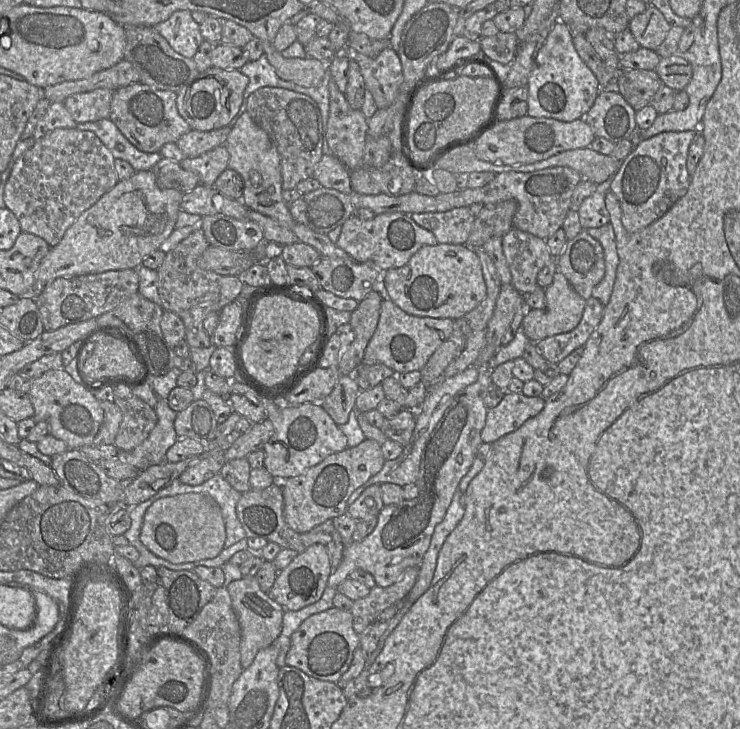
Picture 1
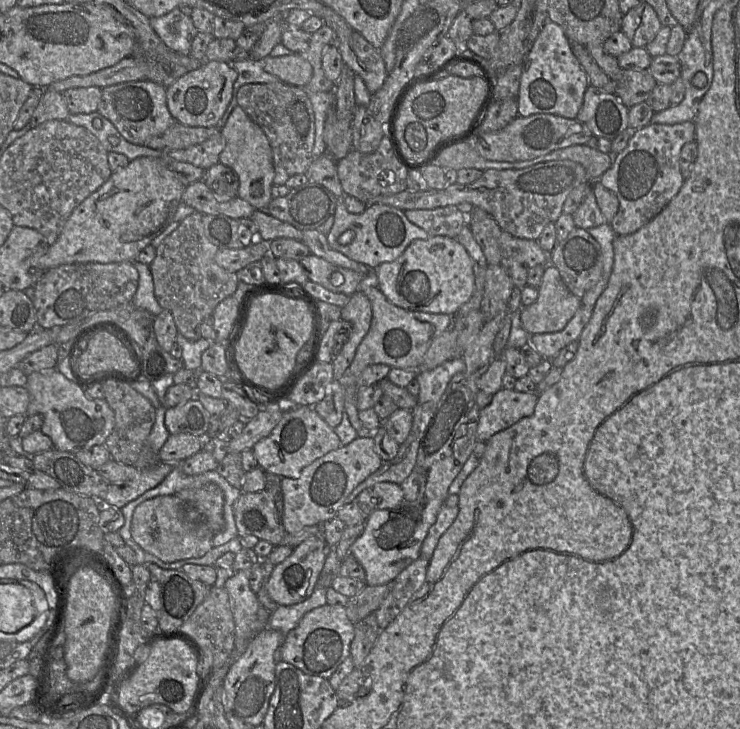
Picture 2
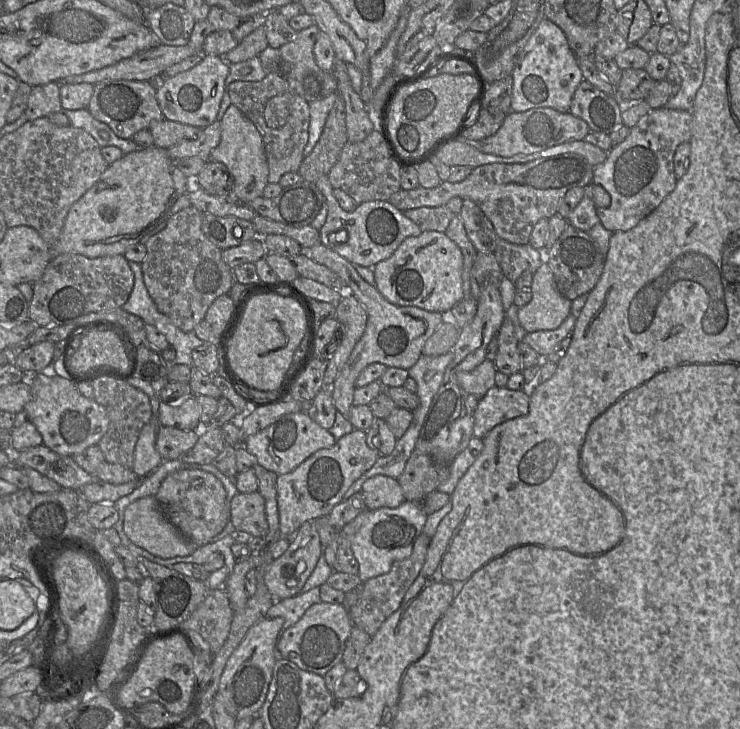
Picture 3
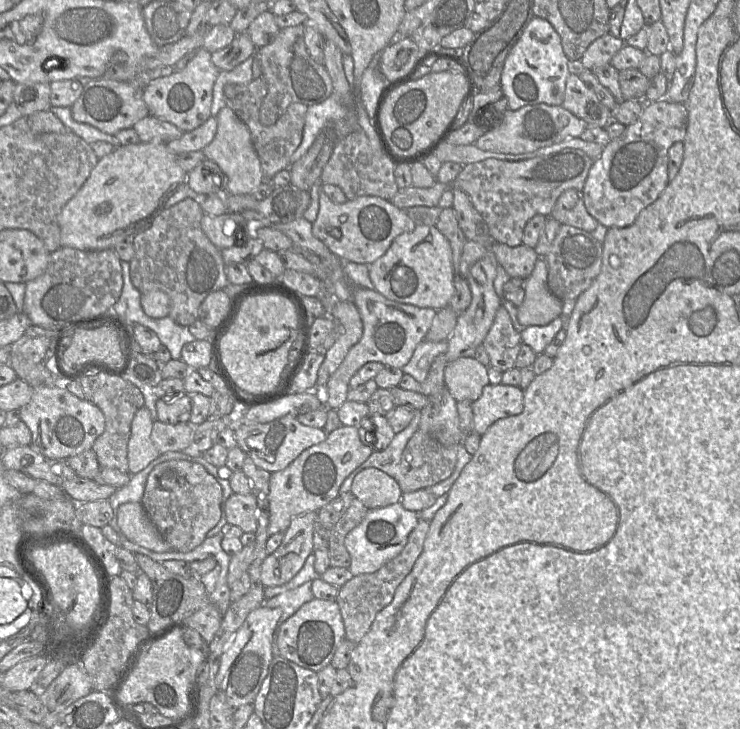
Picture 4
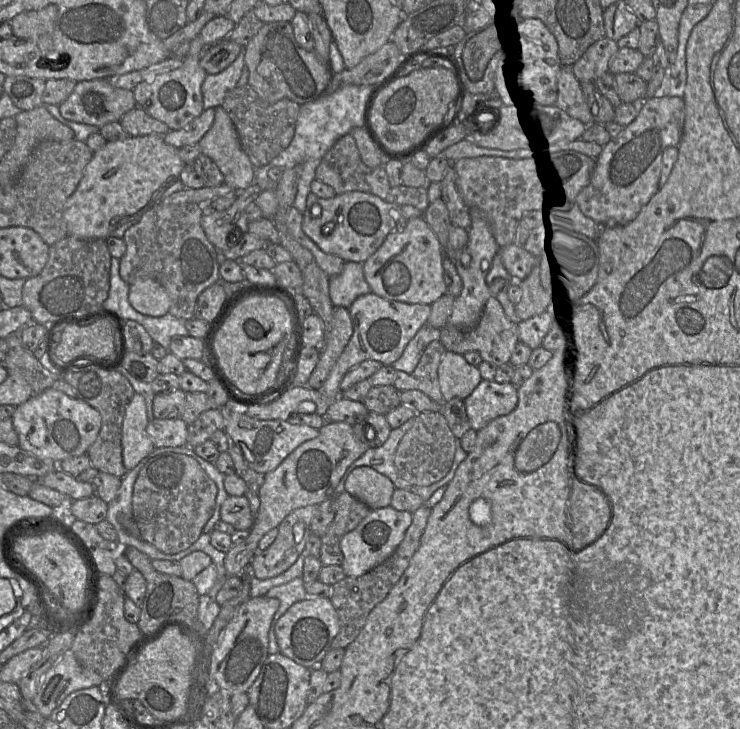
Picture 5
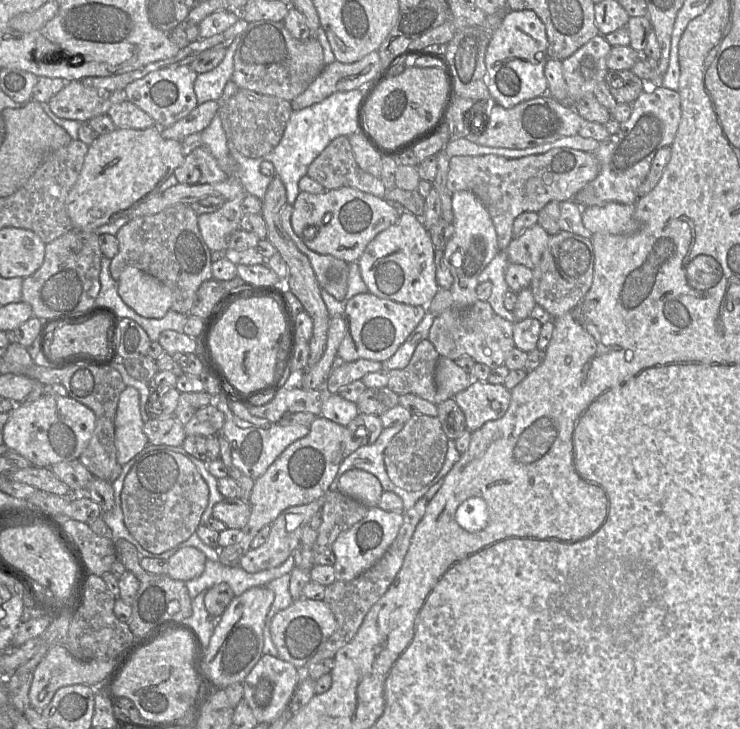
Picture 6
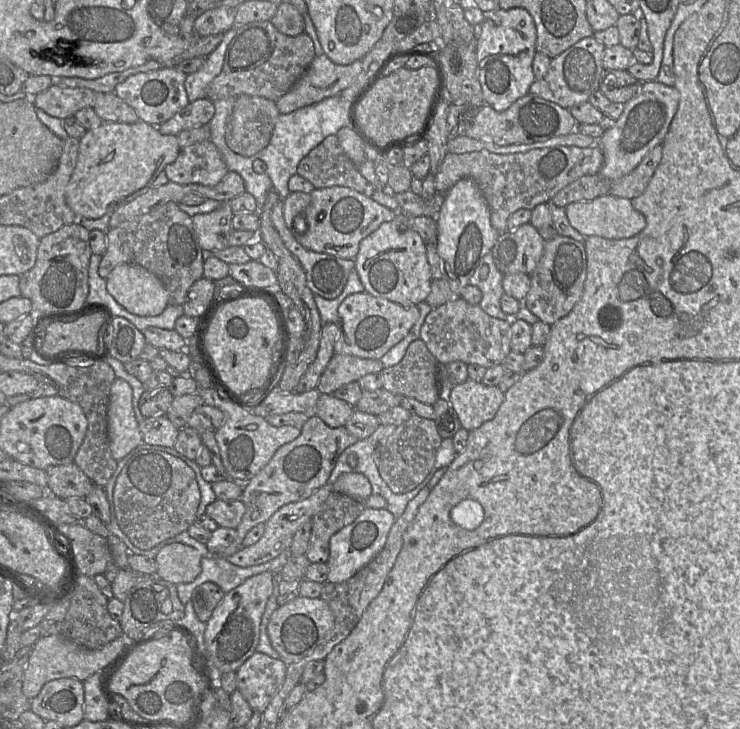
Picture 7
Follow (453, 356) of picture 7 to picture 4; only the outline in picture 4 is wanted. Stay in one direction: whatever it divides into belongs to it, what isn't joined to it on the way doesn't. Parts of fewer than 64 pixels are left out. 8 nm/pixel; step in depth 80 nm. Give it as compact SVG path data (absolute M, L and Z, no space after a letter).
M501 305L481 345L489 356L489 366L502 372L514 368L521 343L520 333L514 329L508 312Z

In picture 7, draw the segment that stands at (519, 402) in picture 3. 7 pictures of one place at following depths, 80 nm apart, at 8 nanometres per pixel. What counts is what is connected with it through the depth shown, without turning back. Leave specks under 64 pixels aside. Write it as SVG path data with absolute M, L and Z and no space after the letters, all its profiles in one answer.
M468 378L454 385L445 396L454 408L461 426L471 431L494 418L505 393L498 386L485 385Z

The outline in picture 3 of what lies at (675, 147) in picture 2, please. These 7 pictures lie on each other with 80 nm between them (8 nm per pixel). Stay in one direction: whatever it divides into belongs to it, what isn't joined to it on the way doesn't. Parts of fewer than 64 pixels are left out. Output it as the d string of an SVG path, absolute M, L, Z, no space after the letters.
M665 107L652 109L630 128L623 142L612 146L607 159L594 167L592 183L602 186L611 196L609 207L597 207L599 221L607 230L614 233L634 228L674 190L675 151L680 144L690 141L691 126L691 112Z

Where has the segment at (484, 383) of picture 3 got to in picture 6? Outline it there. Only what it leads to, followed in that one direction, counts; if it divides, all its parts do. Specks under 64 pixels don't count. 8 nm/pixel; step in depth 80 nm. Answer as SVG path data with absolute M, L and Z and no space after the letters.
M440 357L435 368L435 384L439 401L453 399L475 380L459 367L454 360Z

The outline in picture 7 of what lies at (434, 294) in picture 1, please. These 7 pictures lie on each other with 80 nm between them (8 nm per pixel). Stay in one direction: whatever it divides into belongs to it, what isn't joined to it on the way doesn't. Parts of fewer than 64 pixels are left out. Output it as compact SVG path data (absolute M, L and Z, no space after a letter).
M405 214L396 215L393 220L382 223L364 238L359 244L354 263L365 292L375 297L408 307L425 301L430 293L432 277L426 244L417 232L407 226Z

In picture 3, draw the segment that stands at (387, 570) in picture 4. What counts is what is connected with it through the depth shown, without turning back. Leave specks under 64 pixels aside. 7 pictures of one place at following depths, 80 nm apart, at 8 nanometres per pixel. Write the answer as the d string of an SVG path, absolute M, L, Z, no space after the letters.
M421 533L415 539L412 553L408 558L395 562L388 573L362 582L352 590L357 591L357 599L352 606L346 609L352 625L370 636L379 630L381 625L400 607L407 590L418 577L425 563L429 543L430 538Z

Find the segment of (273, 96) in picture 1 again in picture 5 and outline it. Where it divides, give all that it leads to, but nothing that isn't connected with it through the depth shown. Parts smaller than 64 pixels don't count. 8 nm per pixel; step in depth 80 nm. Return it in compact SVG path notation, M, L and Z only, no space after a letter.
M249 85L228 91L221 105L230 116L241 147L255 168L270 164L289 146L295 133L300 106L286 98L269 103L260 98Z

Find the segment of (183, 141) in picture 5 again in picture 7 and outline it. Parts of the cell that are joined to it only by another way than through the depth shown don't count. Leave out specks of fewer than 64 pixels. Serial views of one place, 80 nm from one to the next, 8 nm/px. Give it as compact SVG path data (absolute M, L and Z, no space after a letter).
M208 98L189 102L166 122L156 126L164 135L177 136L181 131L207 125L215 113L215 106Z

